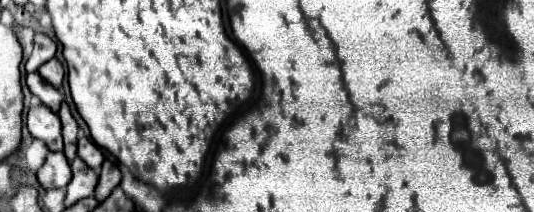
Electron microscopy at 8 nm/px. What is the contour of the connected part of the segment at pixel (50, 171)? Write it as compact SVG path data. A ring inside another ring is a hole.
M48 153L44 165L36 171L38 183L44 189L62 189L68 185L72 171L64 153Z

